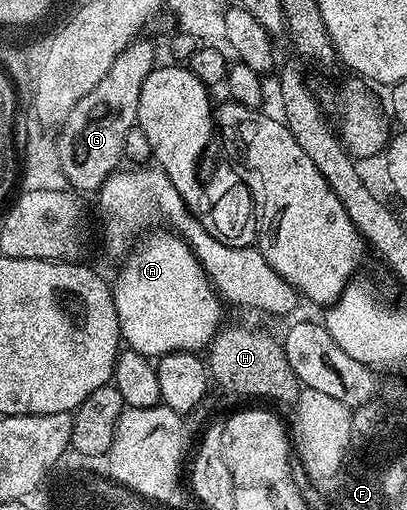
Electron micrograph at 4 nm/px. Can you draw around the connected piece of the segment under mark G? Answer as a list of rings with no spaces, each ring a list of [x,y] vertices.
[[[135,39],[118,55],[108,74],[104,74],[104,78],[100,78],[100,82],[96,82],[96,86],[92,86],[76,106],[72,106],[68,118],[60,125],[59,136],[56,137],[60,166],[67,185],[75,193],[97,193],[102,183],[119,171],[121,164],[118,163],[123,163],[124,134],[135,127],[140,90],[144,90],[148,74],[156,67],[154,44],[142,39]]]

